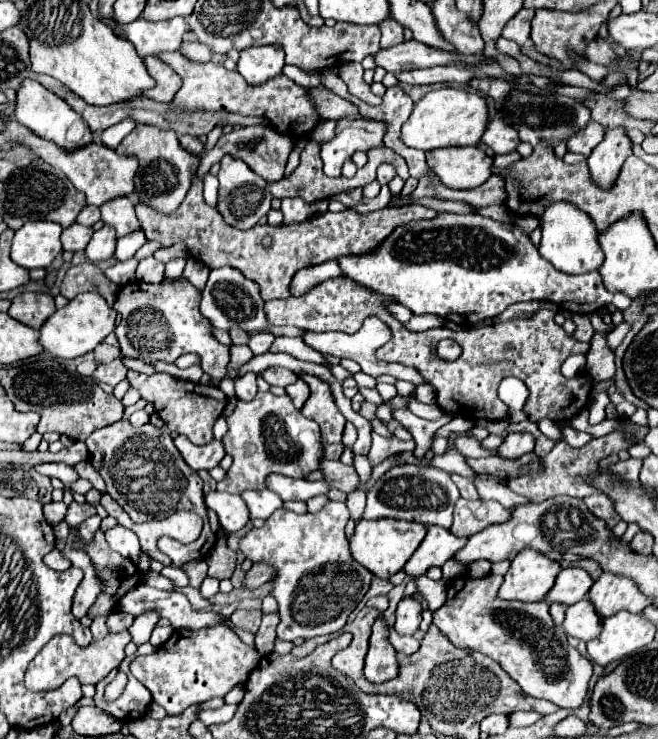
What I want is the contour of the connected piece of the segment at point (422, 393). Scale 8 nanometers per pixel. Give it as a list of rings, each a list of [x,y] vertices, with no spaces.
[[[422,384],[414,391],[415,398],[426,404],[436,404],[434,389],[429,384]]]

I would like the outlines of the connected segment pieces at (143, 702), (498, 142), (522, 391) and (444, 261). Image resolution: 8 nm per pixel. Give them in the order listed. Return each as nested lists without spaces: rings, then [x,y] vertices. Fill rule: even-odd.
[[[150,643],[140,645],[138,651],[136,651],[136,655],[126,656],[124,661],[118,665],[118,669],[110,671],[108,677],[96,685],[94,703],[96,703],[98,709],[102,709],[102,711],[114,715],[120,721],[126,721],[126,723],[128,721],[134,721],[134,719],[138,719],[142,715],[146,715],[146,709],[152,703],[152,695],[150,695],[150,691],[140,681],[136,681],[136,677],[130,675],[129,665],[137,655],[151,654],[152,651],[156,651],[156,647],[152,647]],[[118,671],[128,673],[128,685],[126,685],[124,693],[116,701],[104,701],[104,697],[102,697],[104,695],[104,687],[116,677]]]
[[[494,119],[488,123],[482,143],[486,143],[494,153],[512,153],[512,151],[516,151],[520,139],[518,139],[518,133],[514,127],[506,125],[504,121]]]
[[[506,377],[502,379],[498,393],[500,393],[500,399],[510,407],[508,421],[518,423],[526,419],[522,407],[524,407],[524,401],[528,399],[528,387],[524,385],[524,381],[516,377]]]
[[[440,211],[434,219],[412,221],[408,225],[396,227],[376,249],[362,255],[344,255],[336,259],[342,273],[354,281],[378,289],[378,293],[392,295],[398,303],[414,311],[414,315],[434,313],[446,321],[462,325],[476,325],[484,319],[494,319],[506,307],[518,301],[554,301],[572,313],[594,313],[596,309],[614,303],[618,309],[628,309],[632,299],[626,293],[610,293],[598,271],[588,271],[580,275],[560,273],[550,261],[546,261],[532,239],[522,227],[514,223],[498,223],[482,215],[456,215]]]

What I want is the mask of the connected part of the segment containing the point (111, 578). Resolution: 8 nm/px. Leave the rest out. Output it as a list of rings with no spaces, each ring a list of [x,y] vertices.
[[[74,529],[74,541],[72,541],[72,547],[74,547],[76,551],[84,551],[84,553],[90,555],[92,565],[94,565],[94,569],[96,569],[96,577],[102,581],[102,591],[100,591],[96,603],[94,603],[94,605],[90,607],[90,611],[88,611],[88,617],[90,617],[90,619],[96,619],[96,617],[100,617],[100,615],[110,615],[110,613],[114,613],[114,607],[118,605],[118,601],[120,601],[128,591],[136,589],[136,587],[142,583],[140,569],[138,569],[132,561],[120,557],[118,553],[114,553],[114,551],[108,547],[102,529],[98,529],[98,531],[94,533],[92,541],[86,541],[86,543],[80,541],[78,529]]]

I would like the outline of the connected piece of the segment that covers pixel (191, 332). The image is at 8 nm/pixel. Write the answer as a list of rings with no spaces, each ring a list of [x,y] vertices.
[[[164,279],[158,285],[134,281],[121,286],[114,309],[122,315],[116,327],[116,337],[124,357],[142,359],[146,363],[166,361],[174,363],[184,353],[200,355],[201,368],[214,383],[226,375],[230,351],[212,335],[212,323],[200,313],[200,291],[186,279]]]

